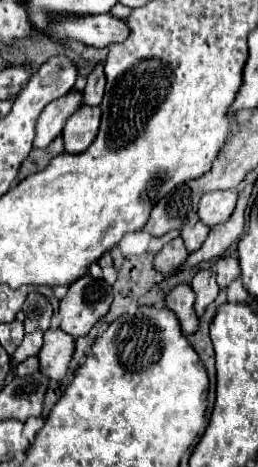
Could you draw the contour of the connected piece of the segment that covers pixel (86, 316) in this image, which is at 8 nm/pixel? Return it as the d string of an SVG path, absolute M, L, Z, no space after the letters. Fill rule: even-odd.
M84 275L68 287L66 297L60 301L60 329L72 337L88 335L88 331L108 313L112 303L112 287L104 279L94 279L92 275Z

